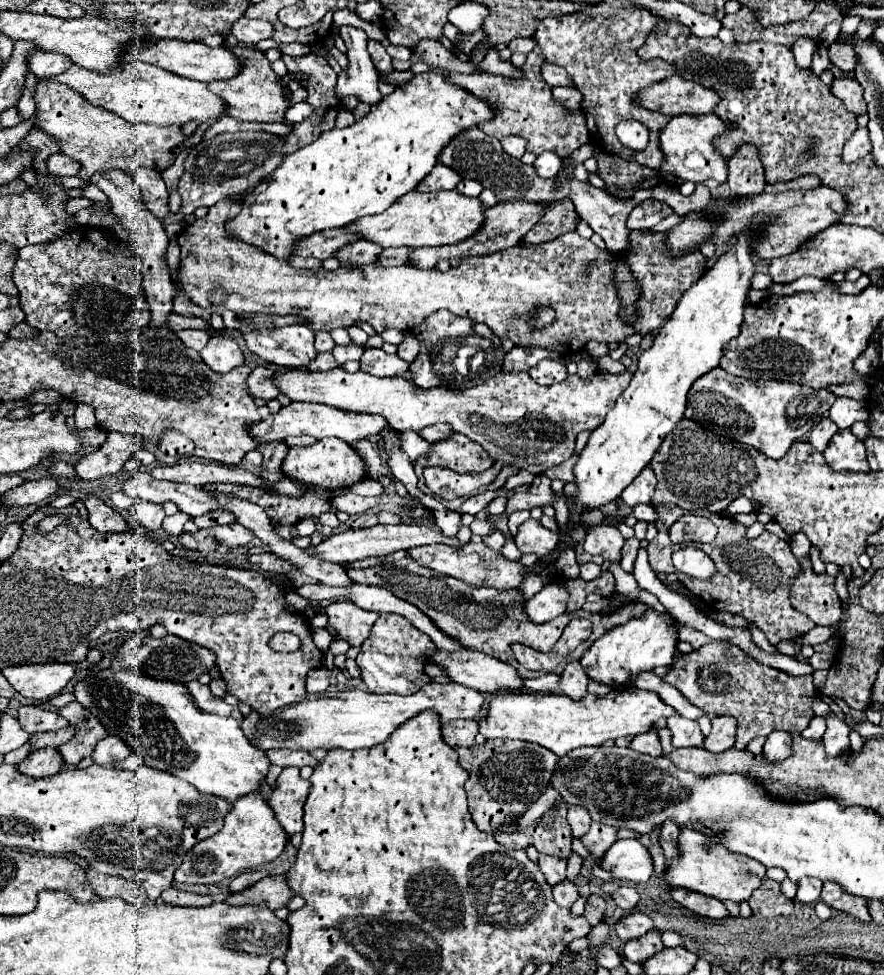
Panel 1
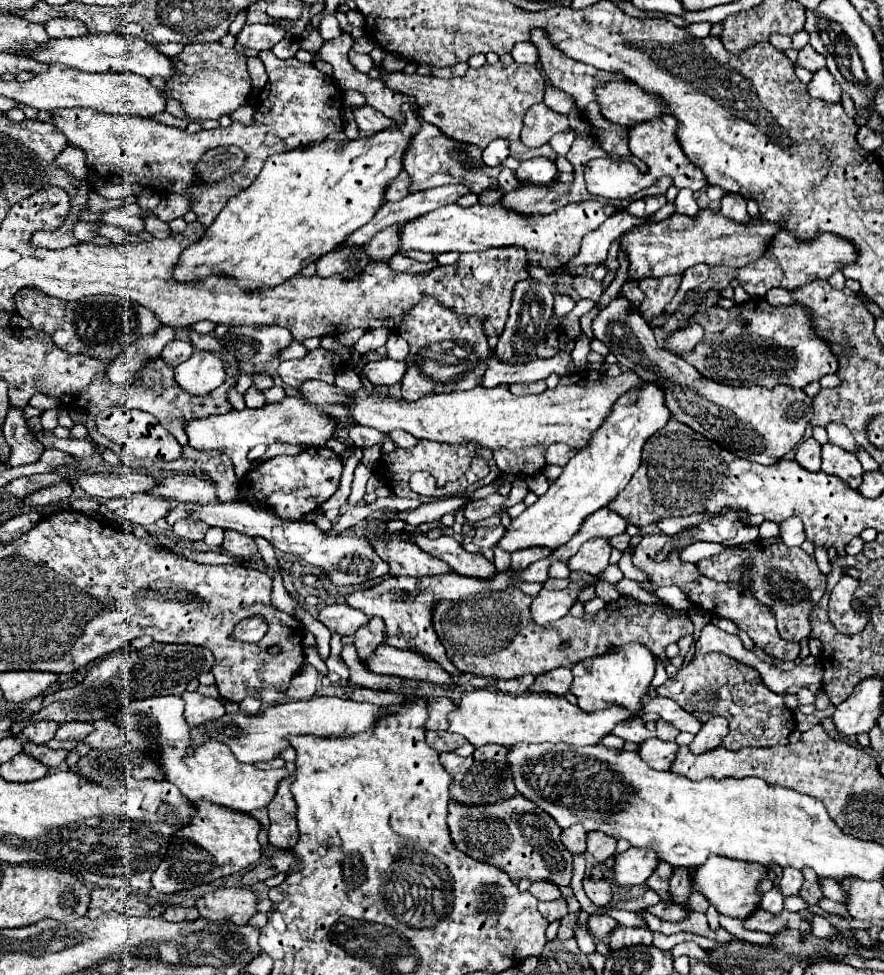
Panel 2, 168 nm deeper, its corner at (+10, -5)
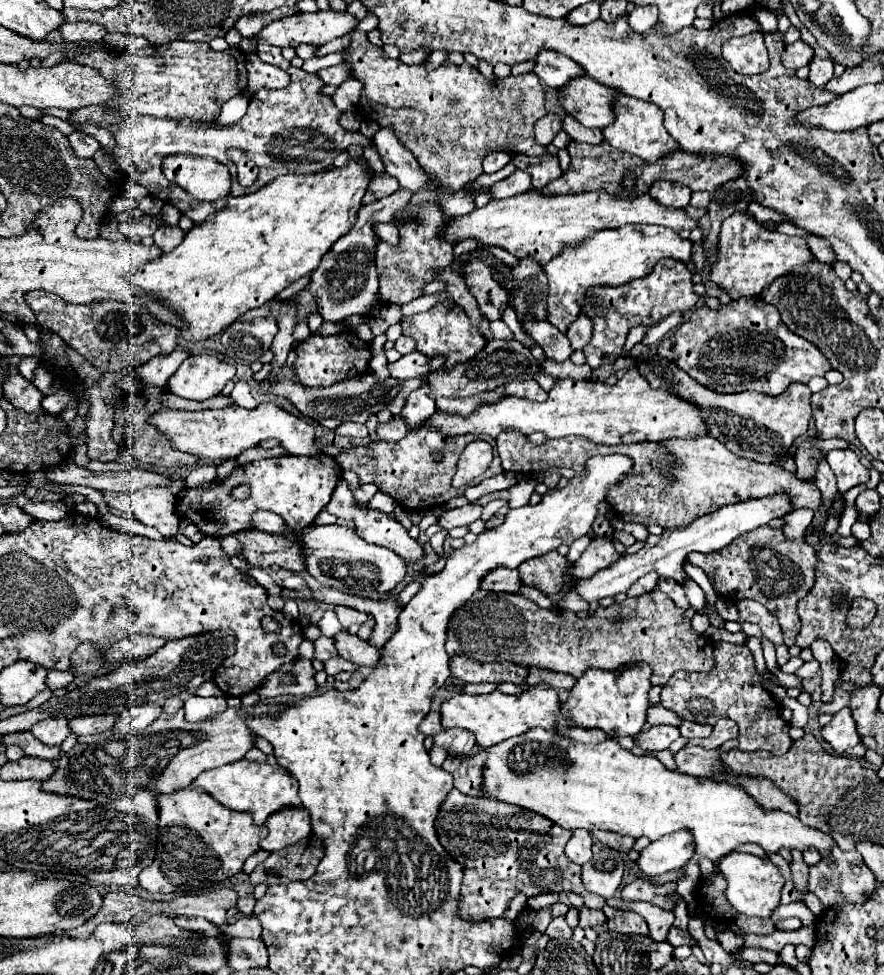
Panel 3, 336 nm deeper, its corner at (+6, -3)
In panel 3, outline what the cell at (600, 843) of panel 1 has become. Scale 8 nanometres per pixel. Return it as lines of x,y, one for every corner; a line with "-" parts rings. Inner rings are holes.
592,832
592,836
606,848
612,848
612,850
618,850
618,852
628,852
634,844
634,838
630,836
622,836
622,834
616,834
616,832

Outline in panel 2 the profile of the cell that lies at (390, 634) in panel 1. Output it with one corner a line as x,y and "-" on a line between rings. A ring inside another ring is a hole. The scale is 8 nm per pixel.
370,618
370,622
354,634
354,646
358,648
360,658
368,658
376,650
376,646
384,642
386,642
386,634
384,634
382,618

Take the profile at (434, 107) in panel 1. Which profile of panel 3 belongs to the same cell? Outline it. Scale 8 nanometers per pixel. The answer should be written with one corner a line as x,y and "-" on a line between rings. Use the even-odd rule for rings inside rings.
362,156
350,158
342,168
330,166
316,174
286,174
270,180
254,194
230,196
228,204
220,212
208,216
204,224
194,226
180,246
142,266
132,276
132,284
158,296
182,314
188,324
182,332
184,338
204,340
214,336
226,330
246,310
266,304
286,286
318,268
322,256
332,248
332,244
356,224
362,196
370,184
370,174
370,162

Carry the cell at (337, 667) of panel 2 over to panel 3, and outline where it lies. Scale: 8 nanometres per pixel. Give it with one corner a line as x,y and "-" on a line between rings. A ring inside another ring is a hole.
320,636
320,638
314,642
314,646
316,646
316,660
320,660
320,662
326,662
326,660
338,656
338,650
334,648
334,640
332,640
332,638

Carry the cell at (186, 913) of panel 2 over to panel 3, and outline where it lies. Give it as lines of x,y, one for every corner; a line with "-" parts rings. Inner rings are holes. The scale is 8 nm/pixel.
176,916
174,922
180,926
180,928
186,928
186,930
194,930
194,932
200,932
204,936
216,936
218,928
206,920
206,918
186,918
186,916

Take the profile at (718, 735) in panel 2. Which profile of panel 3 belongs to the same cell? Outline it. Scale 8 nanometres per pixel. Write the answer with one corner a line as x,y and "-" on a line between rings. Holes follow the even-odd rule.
720,718
716,724
714,724
714,730
708,738
694,738
689,740
686,746
702,746
706,750
710,748
720,748
726,740
732,740
738,736
738,726
734,720
730,718

